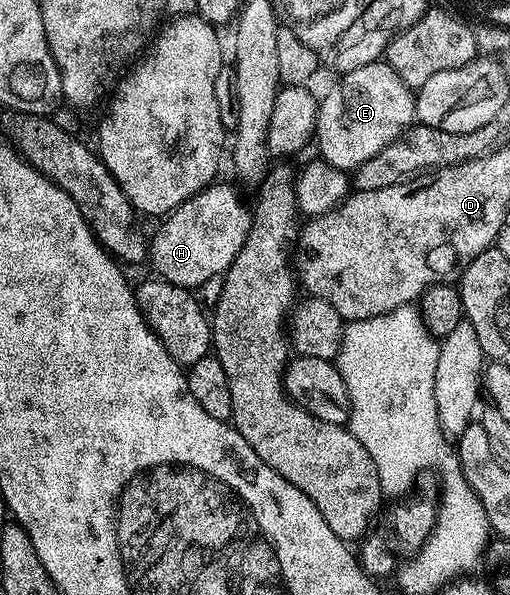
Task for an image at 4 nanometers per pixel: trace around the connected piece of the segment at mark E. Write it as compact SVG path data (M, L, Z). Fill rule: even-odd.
M384 59L340 74L337 86L317 106L315 146L320 160L335 169L355 171L415 121L415 93Z

